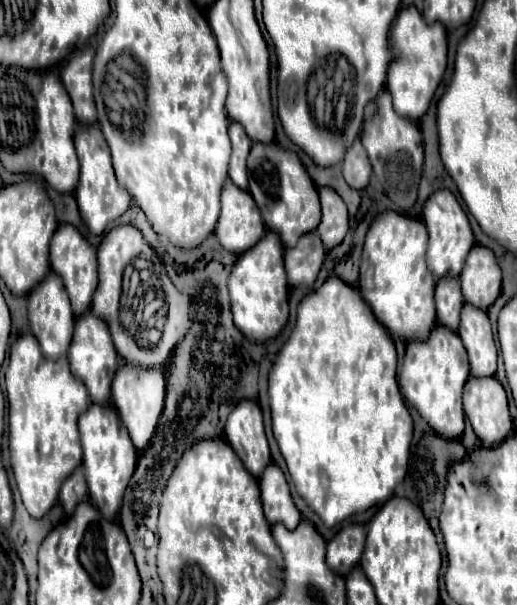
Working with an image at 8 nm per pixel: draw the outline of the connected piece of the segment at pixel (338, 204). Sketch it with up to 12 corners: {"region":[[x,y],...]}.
{"region":[[319,188],[317,232],[327,250],[341,244],[349,216],[333,188]]}

